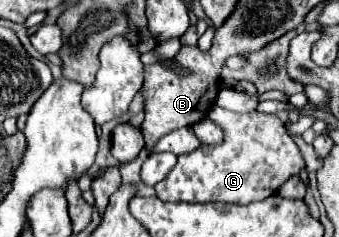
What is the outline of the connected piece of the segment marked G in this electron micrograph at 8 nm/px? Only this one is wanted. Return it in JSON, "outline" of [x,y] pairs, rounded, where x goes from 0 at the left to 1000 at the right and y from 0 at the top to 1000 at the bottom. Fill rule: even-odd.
{"outline":[[[628,447],[614,494],[664,557],[658,608],[587,616],[558,650],[534,650],[522,700],[493,734],[493,751],[457,776],[469,844],[681,852],[723,869],[817,819],[841,759],[900,709],[900,675],[876,608],[811,481],[708,481]]]}

